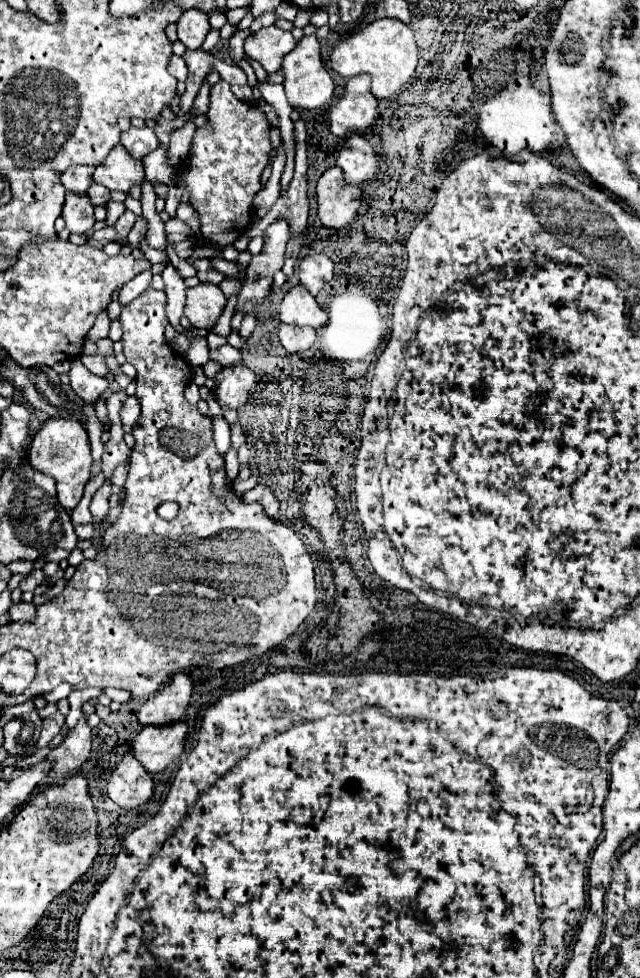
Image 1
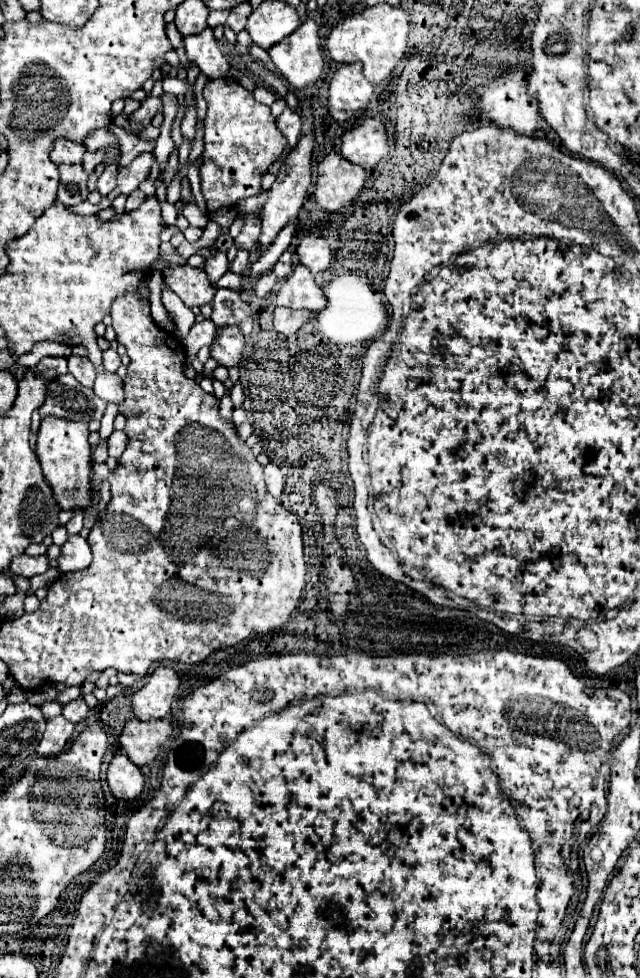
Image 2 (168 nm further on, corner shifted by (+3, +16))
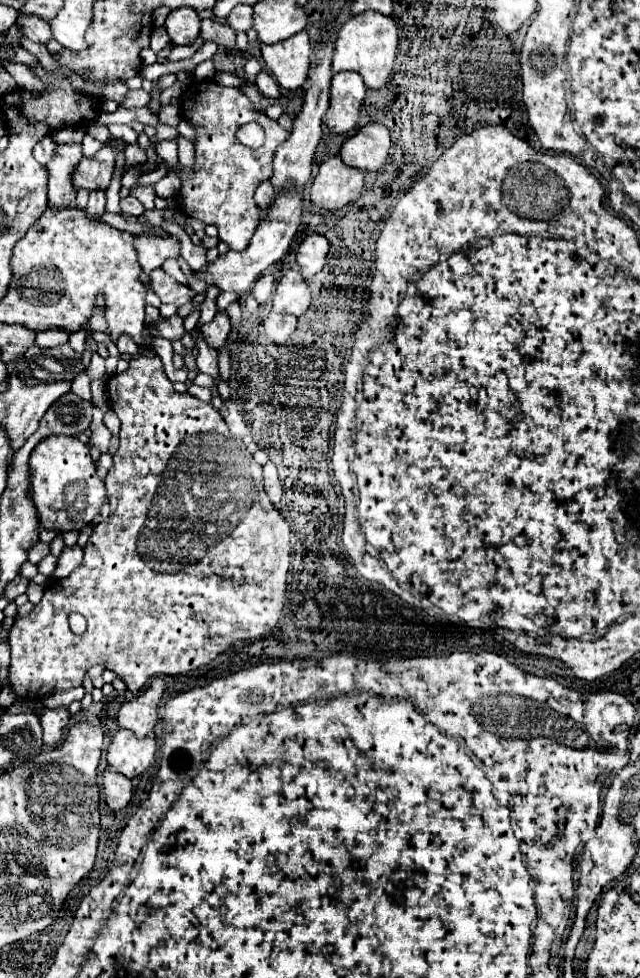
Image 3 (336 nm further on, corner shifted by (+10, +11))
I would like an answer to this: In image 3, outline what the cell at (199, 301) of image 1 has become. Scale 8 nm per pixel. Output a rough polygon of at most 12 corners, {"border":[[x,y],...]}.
{"border":[[163,269],[151,273],[161,303],[189,305],[195,291]]}

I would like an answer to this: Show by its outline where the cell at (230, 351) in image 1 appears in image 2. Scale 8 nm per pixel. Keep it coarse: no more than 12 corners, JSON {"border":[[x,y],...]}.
{"border":[[212,320],[196,322],[182,340],[186,358],[194,360],[202,346],[212,346],[216,326]]}

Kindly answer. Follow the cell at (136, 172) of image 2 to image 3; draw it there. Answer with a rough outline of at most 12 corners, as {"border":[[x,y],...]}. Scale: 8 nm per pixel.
{"border":[[135,185],[131,195],[145,205],[145,209],[153,209],[155,187]]}

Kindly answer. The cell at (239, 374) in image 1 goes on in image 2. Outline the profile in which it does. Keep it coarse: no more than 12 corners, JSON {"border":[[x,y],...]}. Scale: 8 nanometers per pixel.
{"border":[[222,326],[210,356],[230,368],[240,364],[244,334]]}

